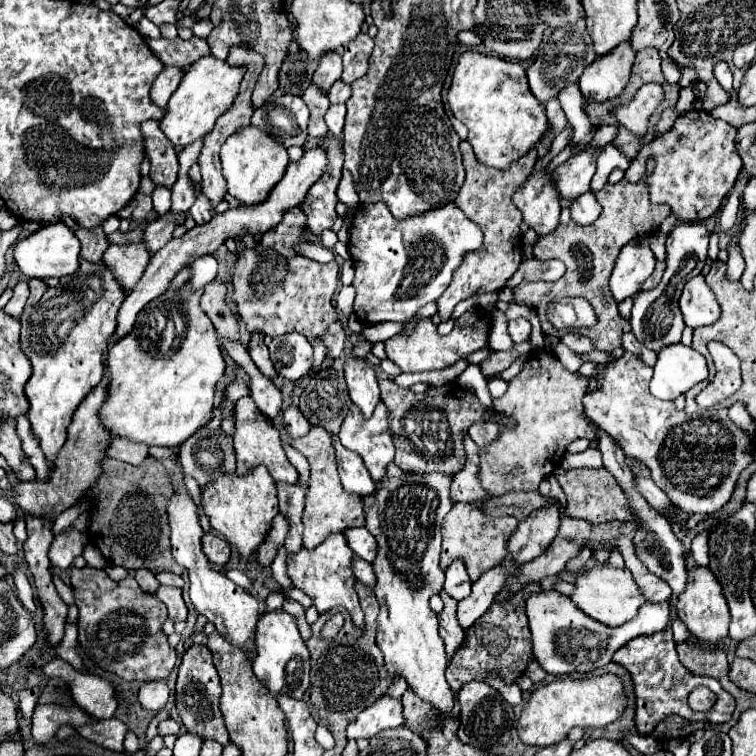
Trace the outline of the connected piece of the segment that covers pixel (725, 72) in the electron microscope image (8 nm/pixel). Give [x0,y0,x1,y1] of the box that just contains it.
[715,63,733,91]

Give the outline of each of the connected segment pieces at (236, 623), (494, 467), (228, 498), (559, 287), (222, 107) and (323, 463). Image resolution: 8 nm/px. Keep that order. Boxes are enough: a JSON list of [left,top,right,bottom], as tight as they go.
[[169,487,259,659],[479,349,599,495],[201,467,279,561],[513,179,671,351],[161,57,245,147],[293,427,365,549]]

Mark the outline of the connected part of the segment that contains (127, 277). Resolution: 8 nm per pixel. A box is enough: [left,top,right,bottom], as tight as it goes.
[103,241,151,293]

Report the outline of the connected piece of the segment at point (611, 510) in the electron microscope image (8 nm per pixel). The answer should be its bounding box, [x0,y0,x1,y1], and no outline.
[553,467,635,521]

